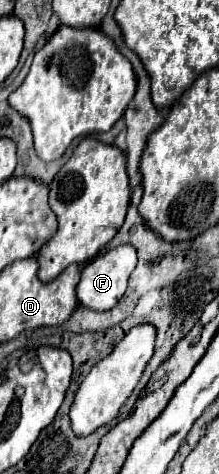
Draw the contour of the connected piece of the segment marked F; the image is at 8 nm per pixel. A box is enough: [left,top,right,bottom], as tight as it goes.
[78,246,136,310]

